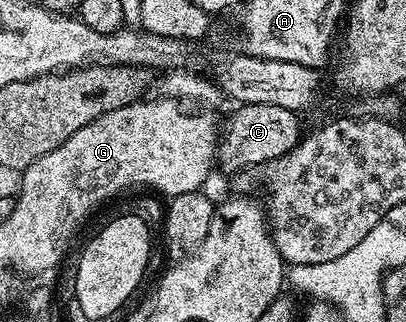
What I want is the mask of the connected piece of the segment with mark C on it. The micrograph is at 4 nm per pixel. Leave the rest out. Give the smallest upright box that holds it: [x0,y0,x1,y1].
[217,103,301,173]

